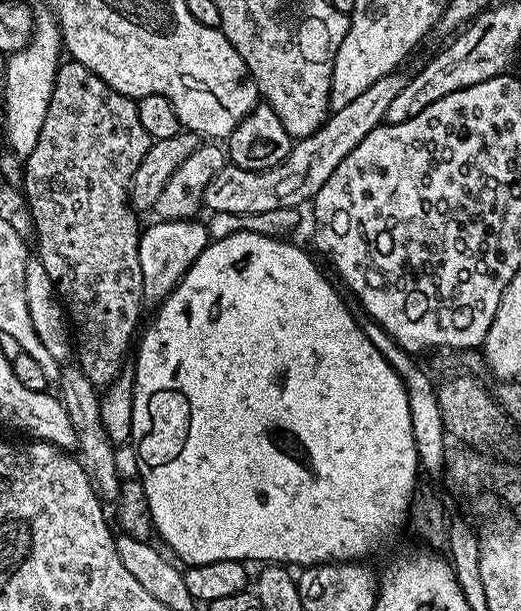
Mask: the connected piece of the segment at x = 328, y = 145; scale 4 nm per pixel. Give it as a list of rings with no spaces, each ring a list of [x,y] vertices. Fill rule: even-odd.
[[[394,72],[383,76],[383,80],[375,80],[367,92],[355,96],[351,104],[332,111],[322,126],[311,136],[294,141],[289,155],[277,166],[270,170],[248,170],[227,164],[219,176],[207,184],[205,193],[206,211],[218,214],[231,212],[232,214],[262,214],[276,210],[297,210],[301,205],[312,203],[313,197],[327,184],[331,172],[343,164],[343,160],[371,132],[376,126],[385,122],[385,113],[391,100],[399,96],[407,78],[401,72]]]

